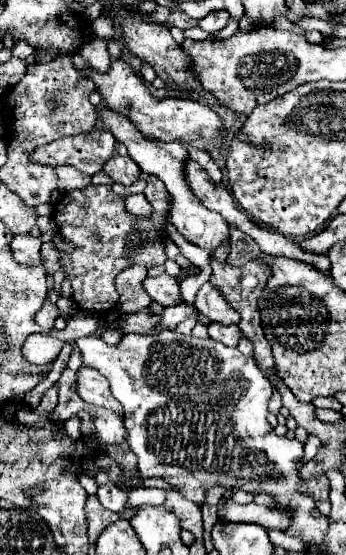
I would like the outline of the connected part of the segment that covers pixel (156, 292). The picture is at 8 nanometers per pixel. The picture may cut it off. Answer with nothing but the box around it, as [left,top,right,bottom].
[142,272,182,306]

